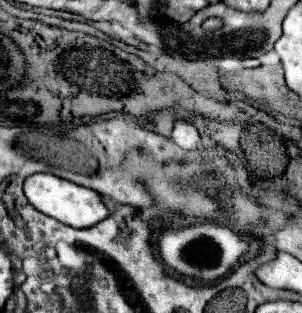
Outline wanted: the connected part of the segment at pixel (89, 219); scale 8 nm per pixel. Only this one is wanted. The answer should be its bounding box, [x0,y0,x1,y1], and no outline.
[25,174,109,228]

